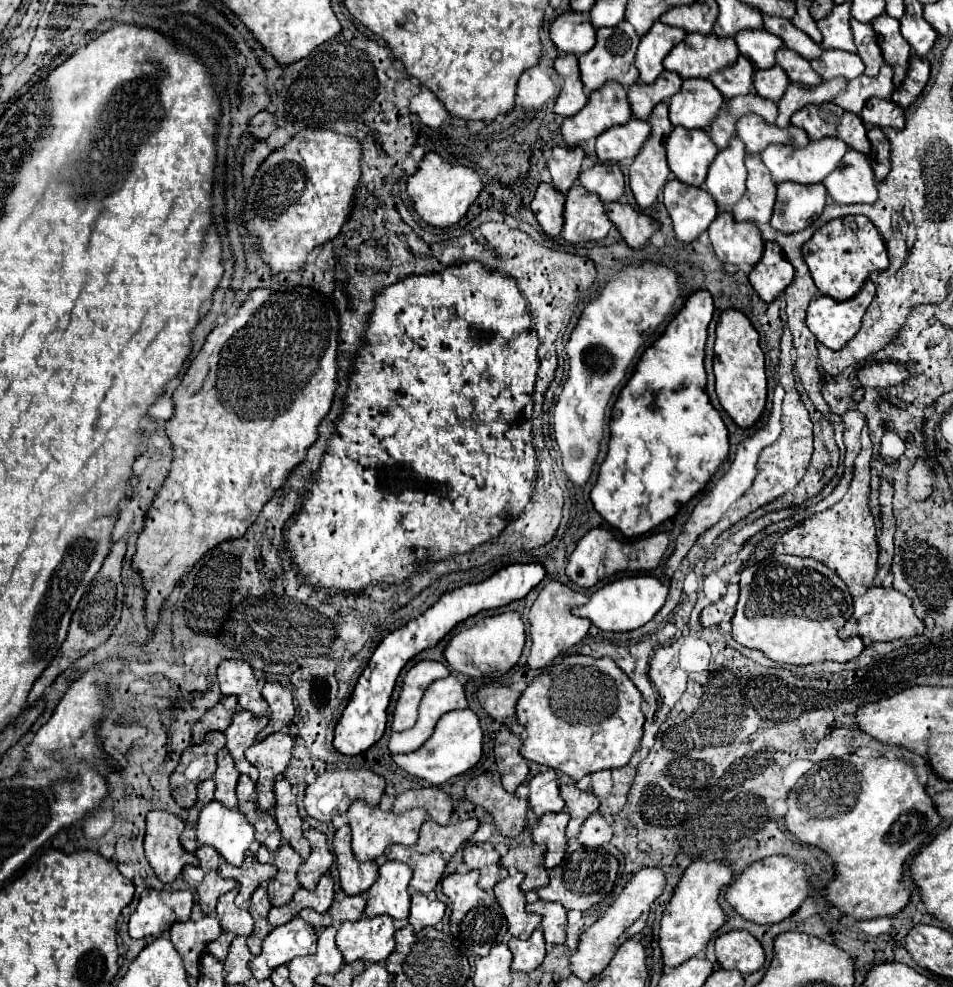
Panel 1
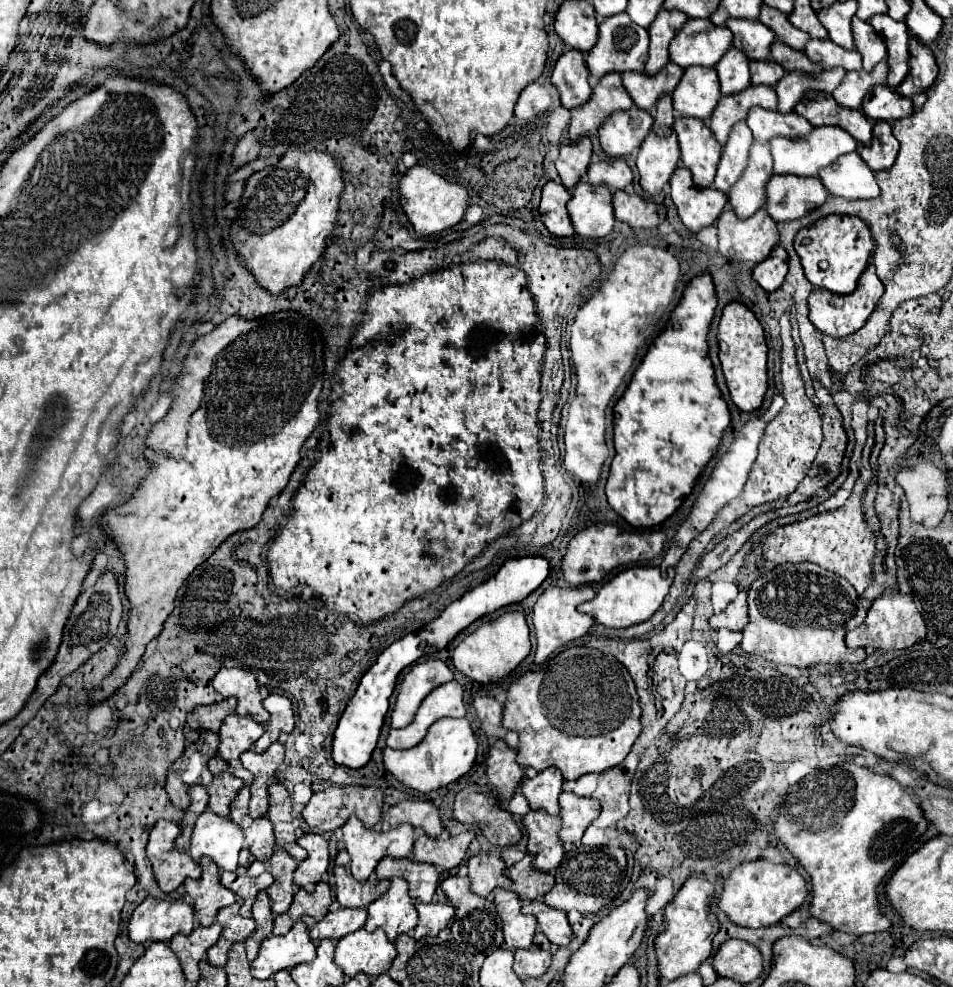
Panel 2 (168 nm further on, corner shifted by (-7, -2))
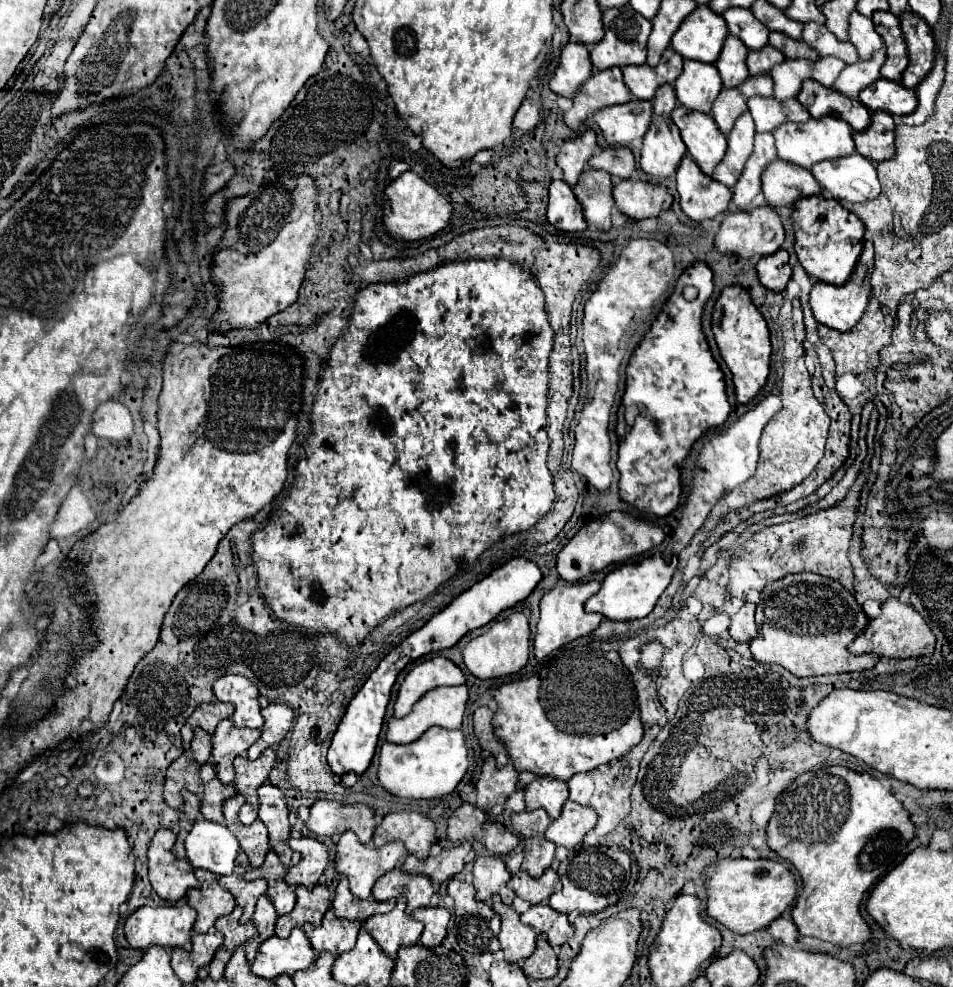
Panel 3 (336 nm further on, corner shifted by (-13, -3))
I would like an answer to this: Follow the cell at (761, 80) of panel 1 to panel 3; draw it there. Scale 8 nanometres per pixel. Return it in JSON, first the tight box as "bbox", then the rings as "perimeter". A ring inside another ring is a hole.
{"bbox":[747,44,785,74],"perimeter":[[[767,44],[761,50],[751,50],[747,54],[747,68],[751,74],[761,74],[761,72],[769,72],[775,64],[781,64],[783,60],[785,56]]]}

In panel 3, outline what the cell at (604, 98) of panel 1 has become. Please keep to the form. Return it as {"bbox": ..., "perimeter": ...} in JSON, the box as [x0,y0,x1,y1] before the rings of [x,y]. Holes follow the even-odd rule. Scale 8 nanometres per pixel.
{"bbox":[563,68,631,132],"perimeter":[[[607,68],[603,72],[595,72],[573,96],[573,106],[563,112],[565,124],[579,132],[583,126],[583,120],[597,110],[605,106],[615,106],[615,104],[625,104],[631,100],[631,92],[625,88],[621,70]]]}

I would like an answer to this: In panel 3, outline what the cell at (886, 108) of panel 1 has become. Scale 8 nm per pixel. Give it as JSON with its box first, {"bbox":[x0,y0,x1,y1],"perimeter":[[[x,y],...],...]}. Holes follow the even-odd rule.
{"bbox":[859,78,917,116],"perimeter":[[[879,78],[875,84],[869,84],[859,92],[859,100],[871,110],[885,110],[889,114],[905,116],[917,108],[915,90],[903,88],[903,84]]]}

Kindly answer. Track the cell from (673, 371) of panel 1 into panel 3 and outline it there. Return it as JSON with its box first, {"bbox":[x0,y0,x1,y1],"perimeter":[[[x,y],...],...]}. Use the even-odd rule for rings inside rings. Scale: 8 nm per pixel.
{"bbox":[615,262,731,516],"perimeter":[[[693,262],[691,266],[687,266],[687,270],[679,276],[675,284],[675,292],[667,298],[659,316],[653,320],[649,332],[641,338],[639,346],[633,350],[633,356],[627,366],[627,390],[623,394],[623,402],[617,414],[617,428],[615,428],[619,438],[619,460],[617,460],[617,468],[621,472],[619,496],[621,500],[639,508],[641,512],[667,516],[677,508],[679,494],[681,494],[681,480],[679,480],[681,464],[689,454],[691,444],[709,428],[721,426],[731,410],[725,394],[723,372],[719,364],[713,360],[709,352],[709,344],[701,330],[703,306],[711,294],[713,294],[713,272],[709,270],[709,266],[705,262]],[[685,286],[697,288],[699,294],[695,300],[683,298]],[[629,406],[639,408],[639,414],[631,424],[625,418]]]}

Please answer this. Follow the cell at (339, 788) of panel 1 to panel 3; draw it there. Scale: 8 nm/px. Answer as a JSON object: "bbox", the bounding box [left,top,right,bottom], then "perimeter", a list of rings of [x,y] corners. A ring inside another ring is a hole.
{"bbox":[305,800,377,844],"perimeter":[[[317,800],[311,806],[311,816],[305,824],[313,834],[329,836],[329,838],[351,830],[357,834],[361,844],[369,844],[377,826],[373,816],[375,816],[373,810],[363,804],[345,806],[341,802]]]}

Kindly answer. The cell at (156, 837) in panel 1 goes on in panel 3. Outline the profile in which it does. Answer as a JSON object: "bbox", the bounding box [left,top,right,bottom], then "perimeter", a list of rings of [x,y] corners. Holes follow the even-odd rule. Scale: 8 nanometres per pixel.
{"bbox":[147,830,199,902],"perimeter":[[[159,830],[155,832],[149,850],[147,850],[147,870],[149,870],[149,882],[153,890],[167,902],[177,902],[185,896],[189,888],[199,888],[199,880],[193,874],[193,866],[187,860],[179,860],[171,854],[171,846],[175,844],[175,834],[171,830]]]}

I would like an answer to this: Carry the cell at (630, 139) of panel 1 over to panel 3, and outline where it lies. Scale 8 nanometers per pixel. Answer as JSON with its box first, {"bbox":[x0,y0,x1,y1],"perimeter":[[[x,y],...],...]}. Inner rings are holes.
{"bbox":[593,100,653,146],"perimeter":[[[631,100],[629,104],[617,104],[615,108],[595,112],[593,118],[611,146],[627,146],[635,138],[643,138],[651,114],[653,104],[649,100]]]}

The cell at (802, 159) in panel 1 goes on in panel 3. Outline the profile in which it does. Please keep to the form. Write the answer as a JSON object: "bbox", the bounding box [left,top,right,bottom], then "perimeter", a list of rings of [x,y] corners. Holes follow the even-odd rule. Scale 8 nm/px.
{"bbox":[773,116,855,168],"perimeter":[[[821,116],[821,118],[809,118],[807,124],[781,124],[773,132],[773,136],[775,136],[775,148],[777,148],[781,160],[799,164],[803,168],[811,168],[813,164],[817,164],[821,160],[833,160],[833,158],[853,154],[855,142],[851,138],[851,132],[853,132],[853,128],[843,118]]]}

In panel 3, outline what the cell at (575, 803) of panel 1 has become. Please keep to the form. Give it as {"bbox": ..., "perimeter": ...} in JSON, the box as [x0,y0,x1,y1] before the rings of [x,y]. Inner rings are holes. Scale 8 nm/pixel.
{"bbox":[545,800,597,848],"perimeter":[[[567,800],[561,816],[557,820],[553,820],[553,824],[547,828],[545,836],[547,836],[547,840],[551,840],[557,846],[577,848],[577,846],[581,846],[583,836],[595,826],[595,822],[597,822],[597,814],[593,808]]]}

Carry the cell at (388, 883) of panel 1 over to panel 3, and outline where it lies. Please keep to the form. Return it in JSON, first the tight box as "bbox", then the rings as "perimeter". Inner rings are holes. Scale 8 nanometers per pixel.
{"bbox":[365,896,423,958],"perimeter":[[[401,896],[389,914],[371,916],[365,922],[365,930],[373,936],[373,940],[377,940],[385,954],[395,958],[401,946],[417,944],[423,932],[423,924],[405,914],[405,898]]]}

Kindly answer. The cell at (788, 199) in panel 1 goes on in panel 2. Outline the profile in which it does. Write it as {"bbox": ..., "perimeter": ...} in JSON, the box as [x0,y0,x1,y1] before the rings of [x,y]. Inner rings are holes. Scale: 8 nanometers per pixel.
{"bbox":[767,175,827,221],"perimeter":[[[773,175],[767,187],[767,213],[773,221],[801,219],[827,199],[827,189],[817,177]]]}

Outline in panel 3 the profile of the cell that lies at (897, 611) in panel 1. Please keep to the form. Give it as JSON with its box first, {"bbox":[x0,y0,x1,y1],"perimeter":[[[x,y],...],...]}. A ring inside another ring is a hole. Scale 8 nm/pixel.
{"bbox":[849,598,935,658],"perimeter":[[[889,598],[881,604],[883,612],[879,618],[871,620],[861,636],[857,636],[849,644],[851,654],[877,654],[885,658],[917,658],[931,656],[935,650],[935,634],[923,620],[923,616],[909,604],[899,602],[897,598]]]}

